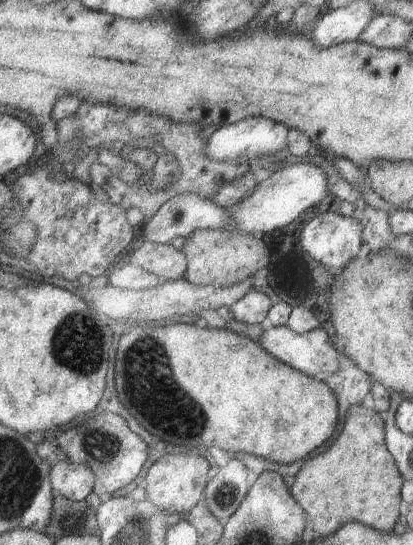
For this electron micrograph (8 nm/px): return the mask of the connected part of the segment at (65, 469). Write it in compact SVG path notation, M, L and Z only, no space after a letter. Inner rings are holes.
M68 460L51 467L51 479L56 494L81 501L94 492L97 476L91 466Z

